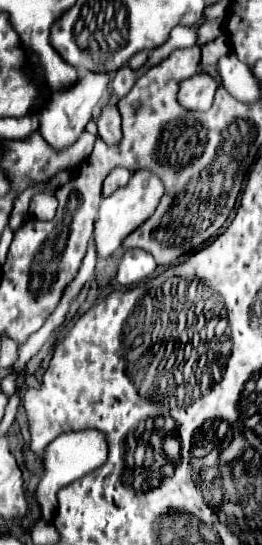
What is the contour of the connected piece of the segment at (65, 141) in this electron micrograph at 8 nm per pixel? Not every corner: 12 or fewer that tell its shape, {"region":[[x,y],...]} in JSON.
{"region":[[83,73],[39,111],[39,131],[65,151],[85,131],[109,75]]}

